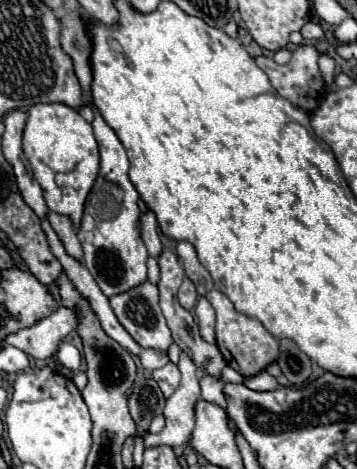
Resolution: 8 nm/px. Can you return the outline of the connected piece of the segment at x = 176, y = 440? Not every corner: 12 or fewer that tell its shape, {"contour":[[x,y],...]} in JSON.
{"contour":[[181,351],[183,379],[167,399],[165,429],[145,435],[145,447],[187,445],[195,427],[199,381]]}

